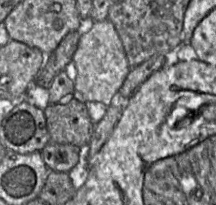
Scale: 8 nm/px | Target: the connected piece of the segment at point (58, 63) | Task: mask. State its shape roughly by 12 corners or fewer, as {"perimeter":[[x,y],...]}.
{"perimeter":[[68,33],[45,56],[35,84],[49,89],[61,71],[71,67],[80,36]]}

